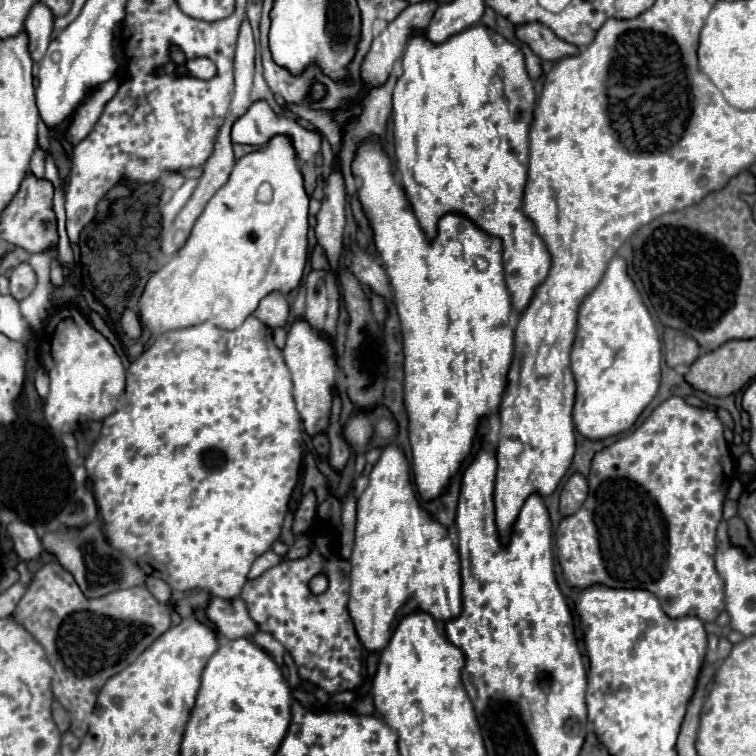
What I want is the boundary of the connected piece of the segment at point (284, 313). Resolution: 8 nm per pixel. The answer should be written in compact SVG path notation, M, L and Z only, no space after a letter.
M280 293L266 295L260 301L260 307L254 311L254 317L260 319L270 329L284 327L288 323L288 303L286 303L286 297L280 295Z

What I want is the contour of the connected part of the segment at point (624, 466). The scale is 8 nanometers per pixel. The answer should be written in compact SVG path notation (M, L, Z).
M676 395L668 397L634 433L594 455L588 499L578 513L564 517L556 531L558 561L566 583L574 589L592 585L638 589L640 583L640 589L658 597L668 617L694 615L702 621L716 621L724 611L724 581L714 567L716 527L732 475L734 461L716 411L692 407Z

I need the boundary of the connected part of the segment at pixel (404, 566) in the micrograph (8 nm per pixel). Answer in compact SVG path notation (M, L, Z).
M388 445L378 463L370 473L370 483L358 499L358 521L356 521L356 539L350 557L350 601L348 611L354 621L360 643L368 651L382 651L398 623L414 613L424 611L436 621L450 621L460 615L460 559L448 537L448 531L432 519L416 499L416 493L410 485L408 461L398 445Z

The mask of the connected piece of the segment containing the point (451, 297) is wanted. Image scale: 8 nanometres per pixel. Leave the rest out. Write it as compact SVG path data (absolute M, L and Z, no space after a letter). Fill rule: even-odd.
M376 139L372 141L364 141L356 153L356 159L352 163L352 173L358 175L362 179L362 187L358 189L358 197L364 205L364 211L370 219L370 225L374 229L374 243L376 243L376 249L384 261L384 269L390 277L390 285L394 289L394 305L396 305L396 311L398 311L398 317L400 317L400 323L402 323L402 342L403 345L403 356L404 356L404 405L406 405L406 413L408 413L408 437L410 437L410 449L412 449L412 471L414 471L414 483L416 483L416 489L420 493L422 499L426 501L432 501L440 495L444 495L448 491L448 485L450 485L450 479L460 471L460 465L462 461L470 455L472 451L472 443L474 443L474 437L476 437L476 431L478 431L478 423L482 417L490 417L490 415L496 415L498 409L500 409L500 403L502 403L502 395L506 391L506 385L508 385L508 371L510 371L510 363L512 363L512 355L514 355L514 329L510 327L510 313L512 313L512 303L510 303L510 293L508 293L508 287L504 283L504 271L502 271L502 243L500 239L484 233L482 229L478 229L470 219L462 217L462 215L454 215L454 213L448 213L440 219L438 223L438 235L434 241L428 241L426 235L422 233L410 205L408 205L408 199L404 195L404 191L398 187L396 179L394 179L394 171L392 171L392 163L390 159L386 157L386 153L382 151L382 147L378 145Z

